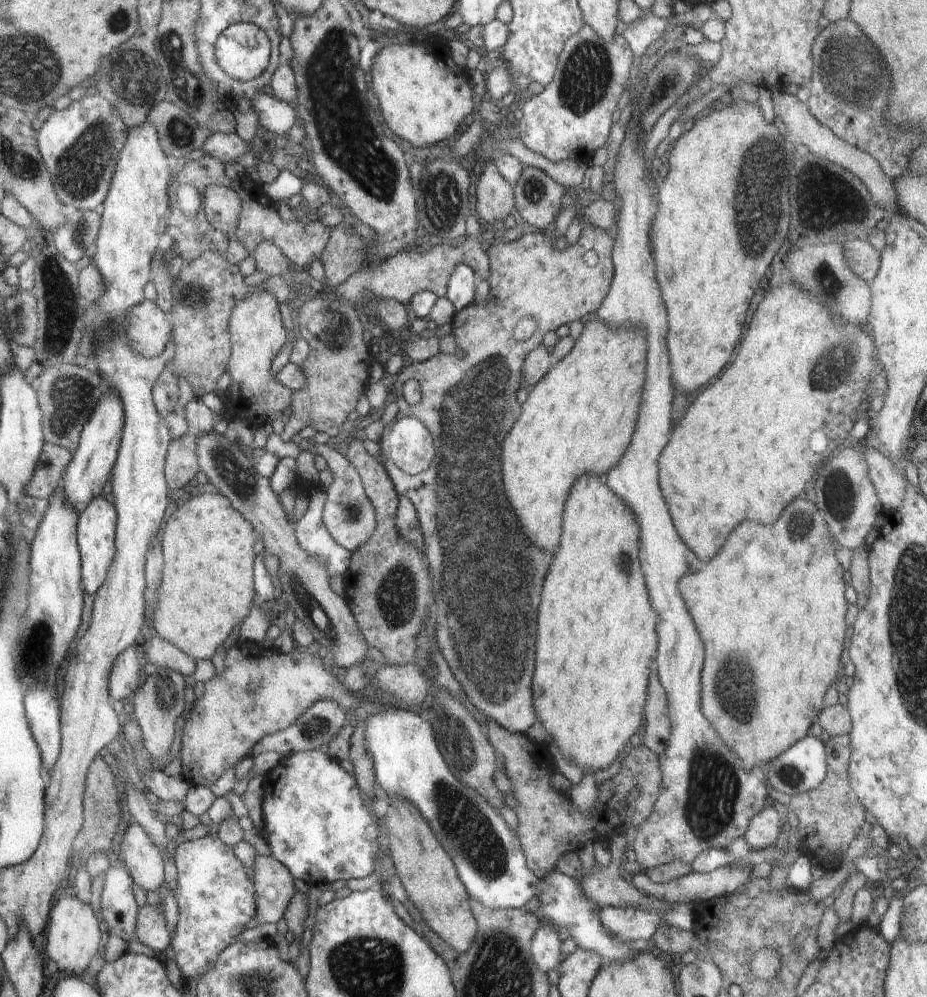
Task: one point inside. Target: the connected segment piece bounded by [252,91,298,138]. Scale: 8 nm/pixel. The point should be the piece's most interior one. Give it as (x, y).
(277, 116)

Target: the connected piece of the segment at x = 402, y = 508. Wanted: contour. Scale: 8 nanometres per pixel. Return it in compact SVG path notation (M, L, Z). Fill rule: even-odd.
M397 494L399 498L398 510L396 511L396 530L400 534L402 540L408 540L412 546L416 546L416 550L423 552L424 536L418 514L412 502L406 496Z

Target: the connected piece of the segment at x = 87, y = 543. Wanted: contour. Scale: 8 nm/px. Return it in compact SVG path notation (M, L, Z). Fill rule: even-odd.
M94 498L82 510L81 521L77 526L77 542L82 552L82 584L88 594L96 594L105 584L106 572L109 572L116 557L116 511L106 498Z

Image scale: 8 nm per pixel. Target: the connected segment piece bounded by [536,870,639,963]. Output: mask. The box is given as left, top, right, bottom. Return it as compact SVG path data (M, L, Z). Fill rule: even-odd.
M558 871L546 874L536 884L536 896L540 900L539 916L543 921L556 926L558 930L568 930L568 934L578 944L578 949L596 952L605 963L622 962L630 960L638 954L638 948L630 942L618 942L608 934L608 930L600 922L599 911L592 901L585 895L585 892L578 886L578 882L571 876Z

